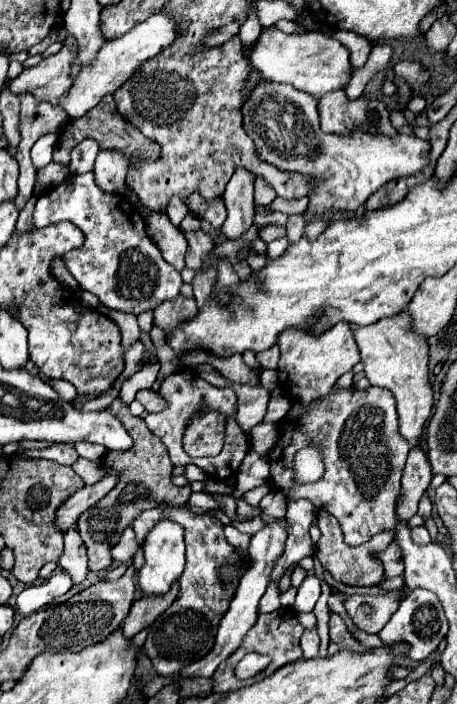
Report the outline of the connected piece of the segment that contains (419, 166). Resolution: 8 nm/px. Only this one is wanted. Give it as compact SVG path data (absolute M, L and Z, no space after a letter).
M260 83L250 101L244 103L244 129L254 139L262 161L284 171L298 171L318 177L318 189L310 193L308 213L324 213L328 209L356 211L382 185L424 171L430 161L430 143L410 135L368 135L354 133L350 137L326 135L320 129L316 99L284 83Z

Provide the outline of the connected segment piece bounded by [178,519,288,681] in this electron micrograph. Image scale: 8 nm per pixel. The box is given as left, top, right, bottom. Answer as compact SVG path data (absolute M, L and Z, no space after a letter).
M278 519L274 523L268 523L264 529L260 529L256 535L252 535L250 539L250 569L242 575L240 579L240 585L236 589L236 595L232 597L230 601L230 607L228 611L224 613L224 617L220 619L218 623L218 629L216 629L216 641L214 641L214 649L202 657L200 661L196 663L190 663L188 667L184 667L178 675L178 681L184 681L184 679L192 679L192 677L212 677L214 675L214 669L218 669L218 665L222 661L226 661L242 643L244 635L248 633L248 629L256 623L256 617L258 617L258 603L270 583L270 569L274 567L274 561L280 559L282 551L284 551L284 545L286 545L286 537L288 537L288 525L286 525L286 519Z

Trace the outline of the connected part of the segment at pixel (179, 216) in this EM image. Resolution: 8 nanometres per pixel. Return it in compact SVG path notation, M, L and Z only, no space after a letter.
M172 197L172 203L170 203L168 207L170 207L170 209L166 209L166 213L168 213L170 221L174 221L176 227L182 223L182 219L184 219L186 215L194 215L194 213L186 207L186 203L184 203L182 199L174 199L174 197Z

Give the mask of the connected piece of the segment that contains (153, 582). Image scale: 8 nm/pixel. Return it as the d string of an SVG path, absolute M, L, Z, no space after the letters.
M158 521L154 529L146 535L146 541L142 543L144 551L144 567L138 571L138 583L144 595L158 595L166 593L170 585L180 577L184 571L184 533L182 527L176 521Z

